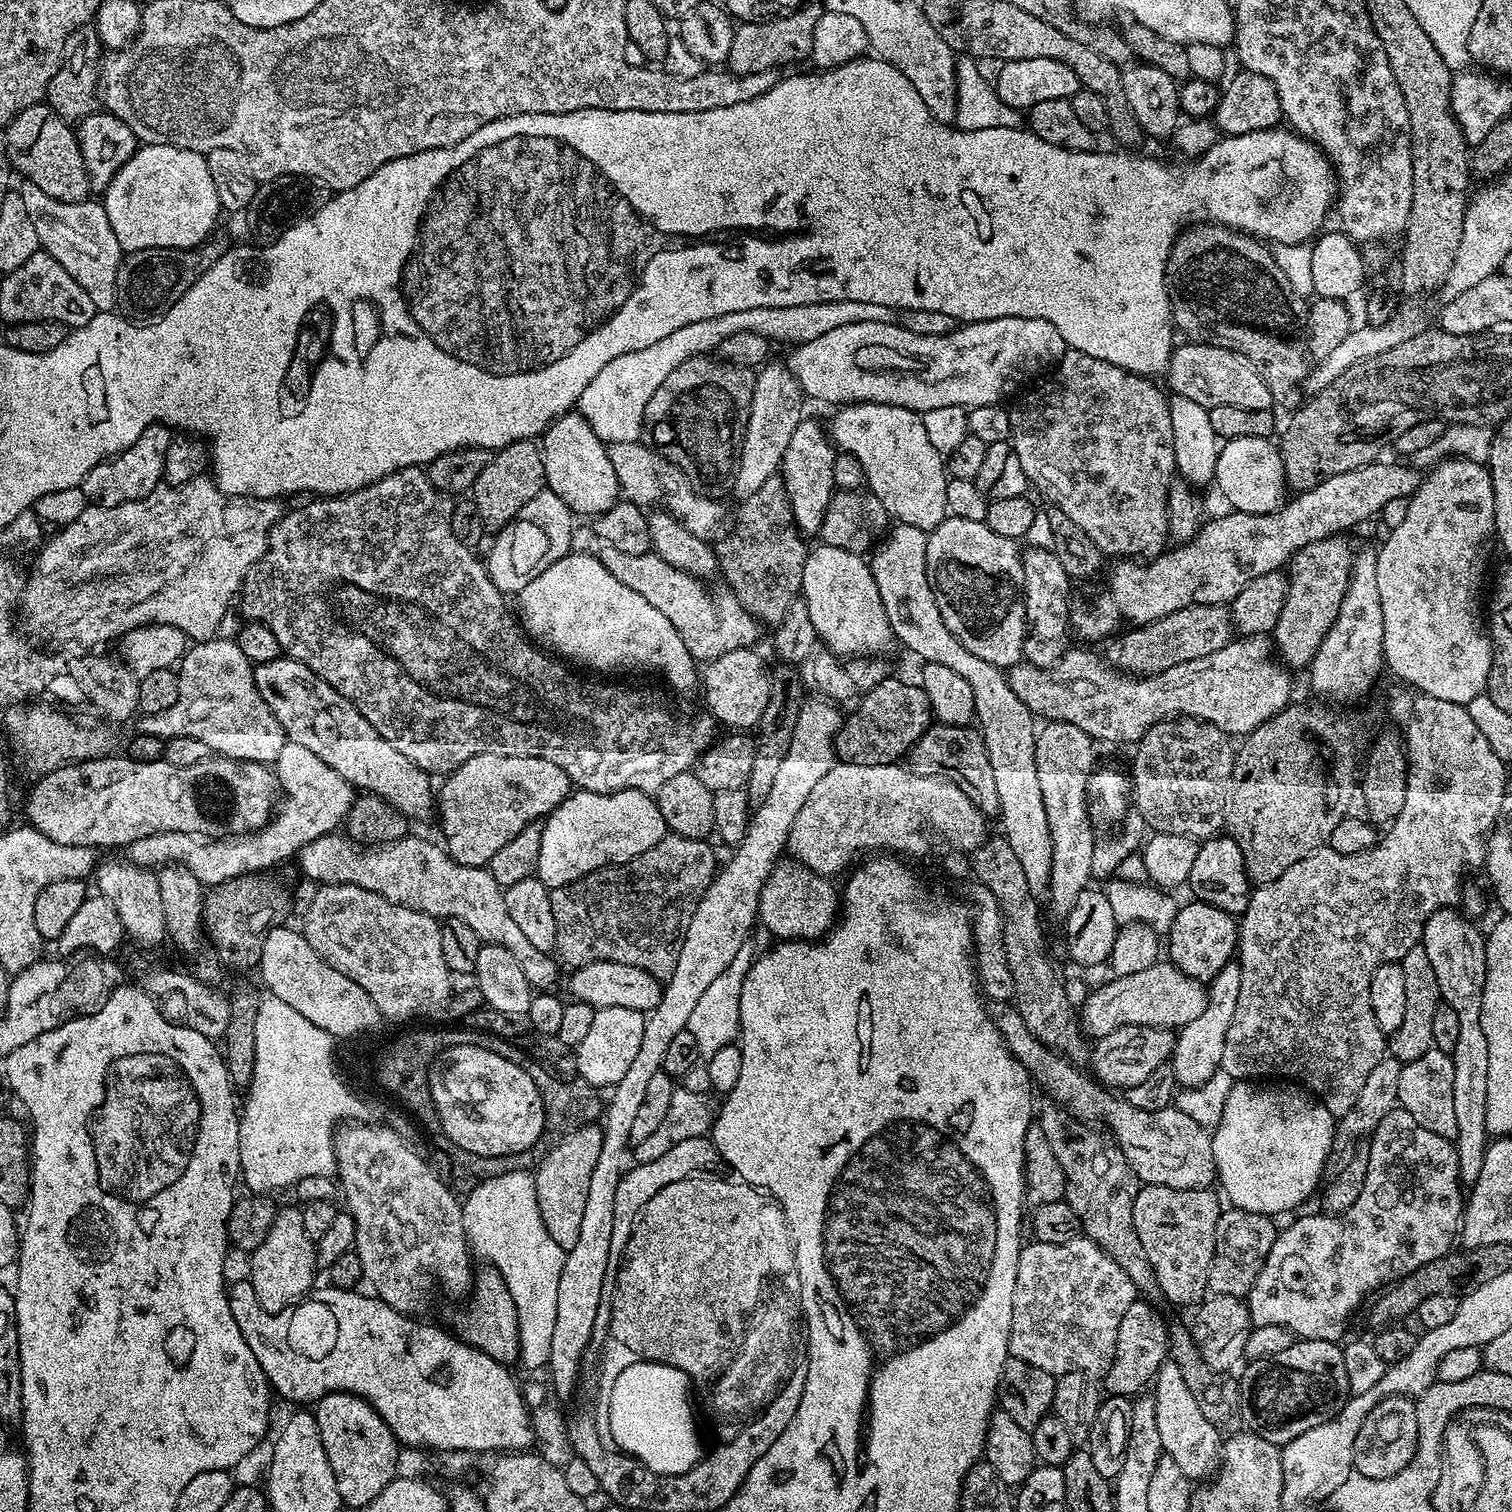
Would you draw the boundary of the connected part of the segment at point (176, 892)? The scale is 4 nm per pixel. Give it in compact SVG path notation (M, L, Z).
M165 864L163 868L156 872L158 878L158 890L162 890L162 910L166 917L166 930L168 931L167 939L172 940L172 944L184 956L192 959L190 971L197 980L203 980L206 984L215 985L216 979L220 976L222 965L219 957L211 947L206 946L206 933L204 927L204 898L206 893L205 885L198 882L198 878L194 878L194 874L190 874L190 870L186 870L184 864Z

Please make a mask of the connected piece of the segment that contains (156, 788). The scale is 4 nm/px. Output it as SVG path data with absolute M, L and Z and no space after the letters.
M107 754L96 758L95 760L84 760L80 763L66 763L61 765L60 768L56 768L53 772L45 772L43 775L39 777L36 781L37 784L33 786L32 789L28 792L28 801L24 804L24 812L28 815L27 823L31 825L31 827L37 828L39 832L42 834L46 834L46 838L50 838L54 842L58 842L59 844L65 844L66 846L86 846L87 848L95 848L97 850L103 850L103 848L124 848L127 849L134 841L138 838L142 838L143 836L149 836L150 834L154 834L155 832L181 832L182 834L202 834L203 836L211 836L214 840L223 840L225 836L247 836L249 834L255 834L260 831L261 828L264 827L265 824L268 823L269 820L272 819L277 807L278 801L281 799L282 793L280 790L280 781L276 779L275 771L267 764L259 764L257 761L242 761L235 760L232 757L226 757L217 754L211 754L205 757L204 760L200 762L195 762L192 766L182 766L179 768L178 766L171 765L170 762L164 760L163 758L158 759L156 761L134 761L127 754L121 754L121 756L114 756L114 754Z

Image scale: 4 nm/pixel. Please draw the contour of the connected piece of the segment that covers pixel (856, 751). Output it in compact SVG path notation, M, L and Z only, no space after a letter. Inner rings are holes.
M887 678L861 697L843 717L836 732L836 760L841 764L858 766L897 763L912 751L933 720L932 707L919 683L907 684L904 680Z

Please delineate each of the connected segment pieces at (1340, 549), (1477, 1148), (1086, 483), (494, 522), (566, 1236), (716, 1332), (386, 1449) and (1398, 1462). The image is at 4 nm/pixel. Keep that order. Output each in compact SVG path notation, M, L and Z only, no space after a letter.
M1343 535L1322 538L1318 542L1310 542L1302 550L1293 554L1290 561L1290 569L1287 573L1288 593L1285 596L1285 604L1282 606L1281 616L1277 620L1274 629L1274 648L1279 659L1289 669L1307 669L1315 652L1322 645L1327 632L1334 626L1335 619L1339 616L1339 607L1342 606L1343 596L1347 592L1347 586L1351 582L1352 559L1354 548L1344 541Z
M1449 906L1439 908L1430 914L1422 925L1422 946L1426 950L1426 958L1430 958L1430 966L1434 966L1434 978L1438 978L1440 999L1449 1004L1458 1014L1458 1042L1450 1053L1454 1066L1454 1119L1458 1122L1456 1131L1456 1153L1460 1163L1460 1179L1465 1185L1472 1185L1482 1170L1484 1151L1488 1149L1490 1137L1486 1130L1486 1078L1490 1070L1490 1050L1486 1047L1486 1034L1482 1034L1482 994L1486 986L1486 939L1483 931L1479 932L1463 911Z
M1071 350L1065 351L1060 363L1055 365L1040 382L1041 384L1037 388L1029 387L1023 393L1025 396L1016 405L1011 405L1008 414L1010 430L1012 431L1010 443L1013 450L1018 454L1018 462L1022 462L1022 470L1026 470L1026 478L1029 485L1036 487L1037 484L1048 495L1049 501L1047 503L1060 508L1109 557L1112 555L1112 558L1151 558L1160 555L1161 552L1165 551L1166 545L1170 540L1168 530L1168 492L1172 489L1174 477L1178 472L1176 455L1174 454L1172 405L1169 397L1167 395L1164 397L1165 389L1163 387L1160 389L1156 382L1153 382L1151 379L1138 376L1135 372L1127 372L1122 366L1114 366L1102 358L1090 358L1090 354L1082 354L1081 352Z
M535 439L519 440L507 444L493 455L490 466L478 474L478 482L474 482L470 499L477 504L478 514L489 533L495 534L510 523L534 498L534 494L545 491L544 483L544 453L541 445Z
M584 1124L561 1135L557 1140L560 1141L552 1149L548 1148L543 1153L543 1159L539 1161L534 1175L538 1194L538 1214L542 1214L542 1222L550 1238L554 1238L558 1246L567 1250L578 1242L582 1213L586 1206L586 1190L590 1190L590 1174L594 1174L594 1166L602 1150L603 1135L596 1124Z
M701 1174L686 1178L682 1182L670 1182L670 1186L662 1186L662 1190L658 1190L658 1194L654 1194L654 1198L646 1202L616 1275L610 1329L611 1337L618 1343L628 1346L634 1356L641 1361L656 1361L683 1369L689 1378L695 1399L698 1404L698 1399L700 1399L700 1404L704 1407L705 1414L708 1415L713 1433L726 1424L732 1428L732 1420L740 1416L743 1416L746 1421L764 1419L789 1384L808 1371L808 1345L806 1328L802 1323L796 1248L792 1245L792 1231L788 1228L784 1212L779 1204L761 1189L753 1188L751 1184L737 1182L735 1179L732 1179L733 1181L719 1180L720 1178L716 1174Z
M332 1392L323 1396L314 1405L314 1415L326 1458L330 1458L330 1470L334 1470L338 1482L341 1505L348 1507L349 1504L352 1510L359 1510L366 1502L374 1502L397 1475L396 1459L401 1449L390 1426L386 1426L374 1406L352 1392Z
M1403 1394L1387 1396L1366 1414L1358 1438L1354 1438L1354 1453L1358 1454L1358 1471L1371 1480L1394 1478L1414 1458L1418 1438L1418 1418L1415 1403Z

